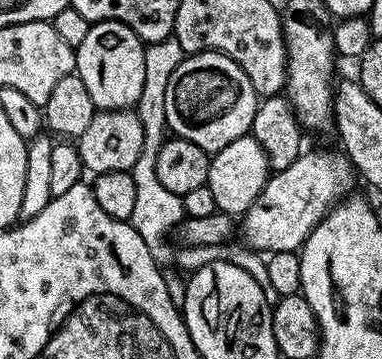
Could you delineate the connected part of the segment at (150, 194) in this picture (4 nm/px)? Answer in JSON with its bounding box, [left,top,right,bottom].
[128,38,222,271]

